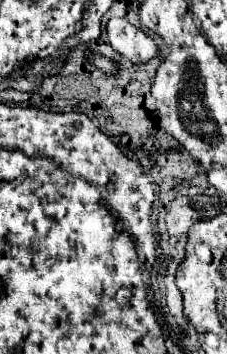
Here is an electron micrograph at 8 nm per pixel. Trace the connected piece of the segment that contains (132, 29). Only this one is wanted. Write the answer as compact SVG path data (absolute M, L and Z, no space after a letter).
M111 18L107 24L107 34L111 46L133 64L141 64L157 56L157 44L125 18Z

